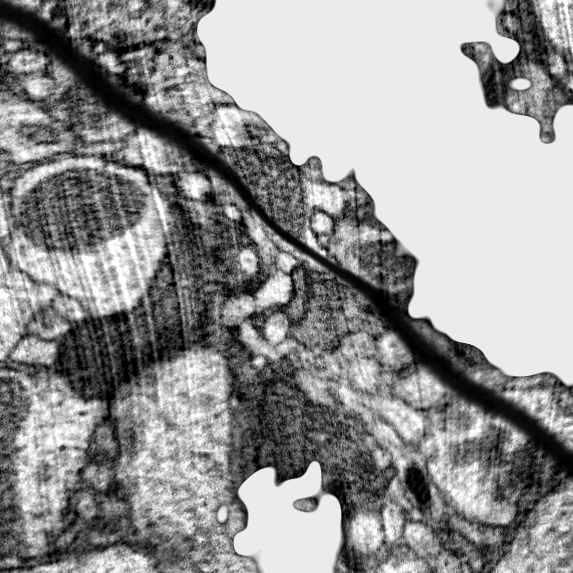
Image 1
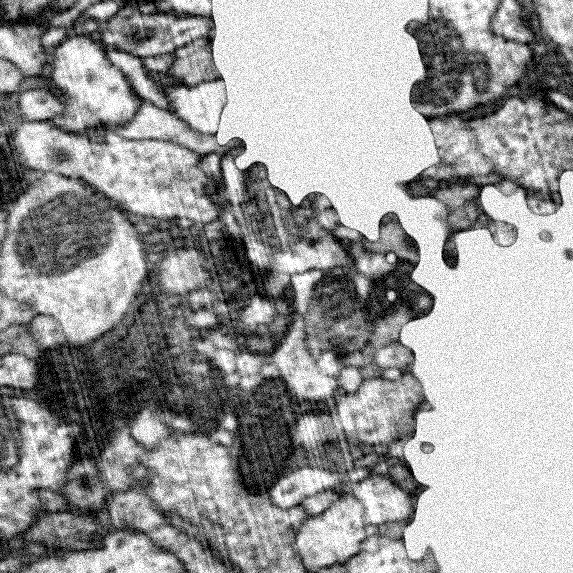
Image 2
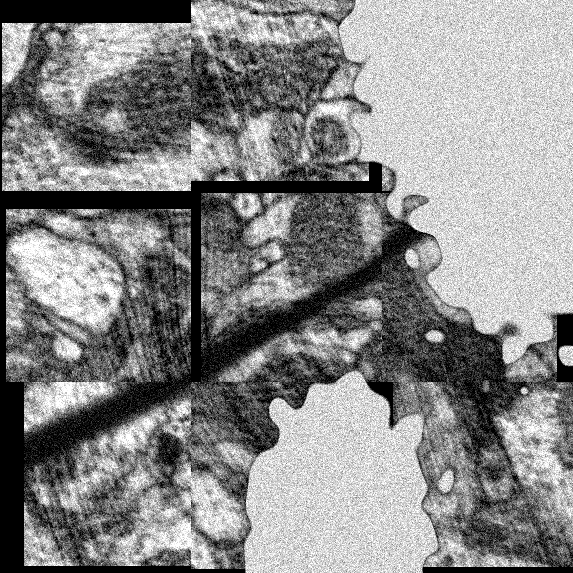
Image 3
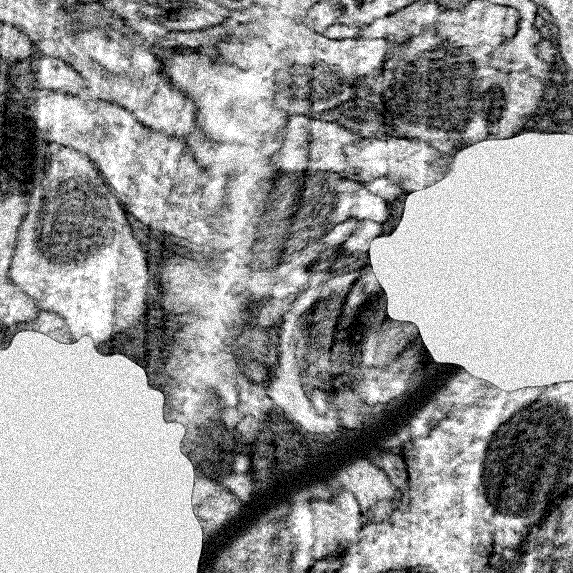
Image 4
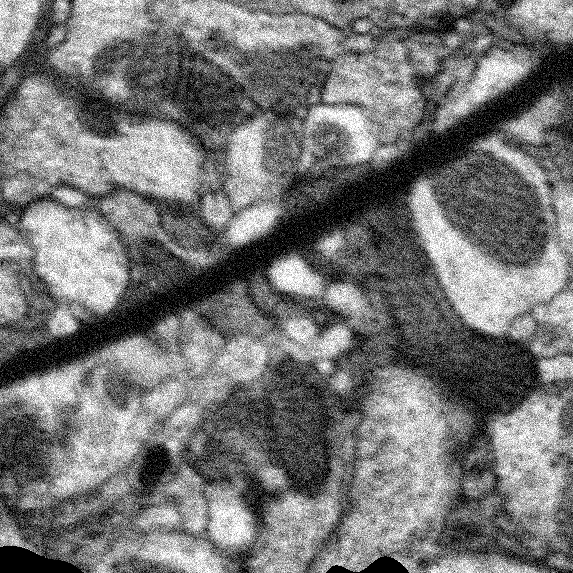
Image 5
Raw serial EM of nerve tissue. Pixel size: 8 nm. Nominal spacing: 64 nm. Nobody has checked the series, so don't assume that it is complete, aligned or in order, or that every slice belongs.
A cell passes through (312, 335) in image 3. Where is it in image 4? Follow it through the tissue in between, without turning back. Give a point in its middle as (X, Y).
(248, 402)

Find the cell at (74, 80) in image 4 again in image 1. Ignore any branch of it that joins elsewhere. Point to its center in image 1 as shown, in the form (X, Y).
(34, 84)

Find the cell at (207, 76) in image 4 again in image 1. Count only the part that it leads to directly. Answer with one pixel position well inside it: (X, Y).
(251, 125)

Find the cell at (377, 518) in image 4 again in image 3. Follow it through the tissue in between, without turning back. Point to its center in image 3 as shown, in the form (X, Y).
(190, 502)

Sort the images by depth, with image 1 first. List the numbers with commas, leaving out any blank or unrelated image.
1, 5, 3, 2, 4

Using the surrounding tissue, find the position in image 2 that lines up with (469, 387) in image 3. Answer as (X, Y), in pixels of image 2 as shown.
(103, 403)

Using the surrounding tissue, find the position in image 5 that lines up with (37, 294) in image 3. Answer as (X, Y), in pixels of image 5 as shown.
(44, 271)

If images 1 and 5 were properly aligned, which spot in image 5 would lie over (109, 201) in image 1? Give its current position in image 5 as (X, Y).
(458, 190)

